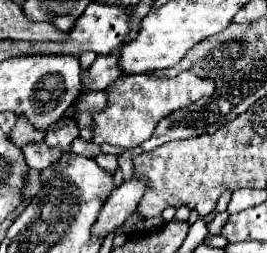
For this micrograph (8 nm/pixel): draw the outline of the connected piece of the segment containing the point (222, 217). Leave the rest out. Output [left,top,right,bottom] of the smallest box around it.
[208,212,228,236]

